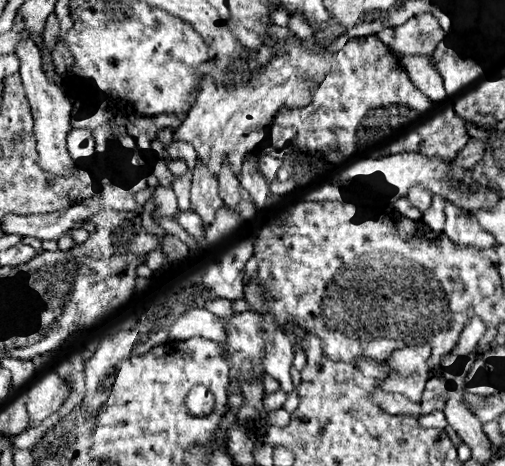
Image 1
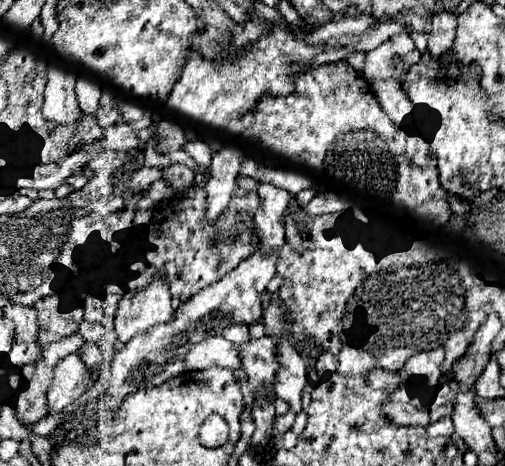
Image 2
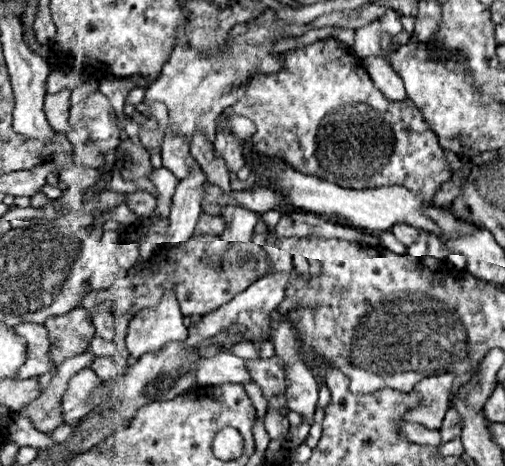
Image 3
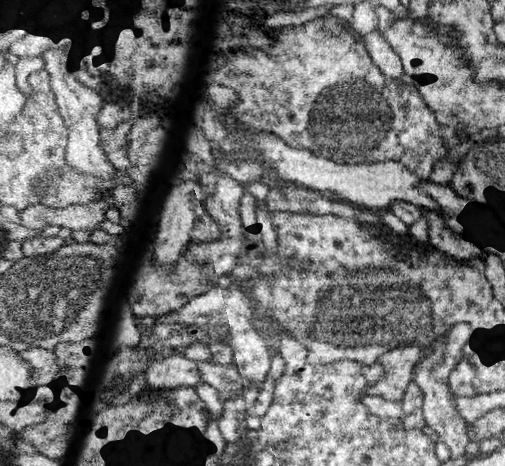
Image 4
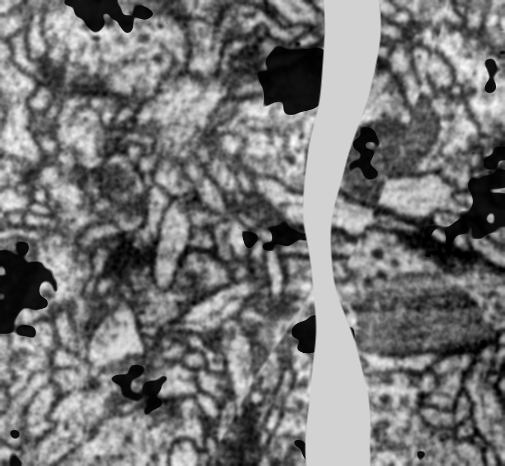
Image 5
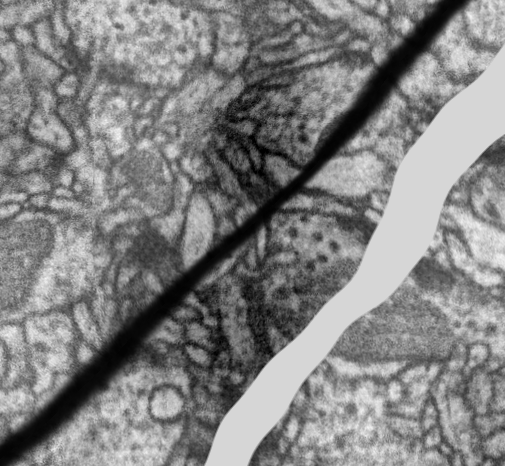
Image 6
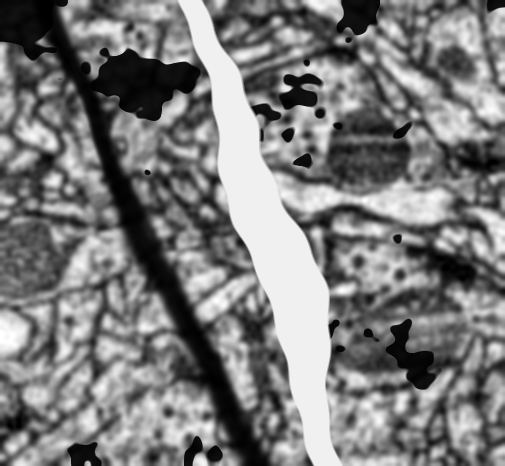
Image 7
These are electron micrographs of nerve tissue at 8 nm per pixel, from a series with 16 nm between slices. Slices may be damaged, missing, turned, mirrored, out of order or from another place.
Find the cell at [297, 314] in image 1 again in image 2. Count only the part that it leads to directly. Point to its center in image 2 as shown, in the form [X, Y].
[381, 285]

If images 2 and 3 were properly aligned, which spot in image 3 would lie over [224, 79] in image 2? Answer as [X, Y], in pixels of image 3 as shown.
[213, 61]

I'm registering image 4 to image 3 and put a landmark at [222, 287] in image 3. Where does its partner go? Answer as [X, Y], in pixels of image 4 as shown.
[176, 291]

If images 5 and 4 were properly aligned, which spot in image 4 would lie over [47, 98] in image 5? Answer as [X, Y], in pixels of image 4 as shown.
[114, 115]

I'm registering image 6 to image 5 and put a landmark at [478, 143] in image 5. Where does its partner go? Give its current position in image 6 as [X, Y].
[410, 117]

